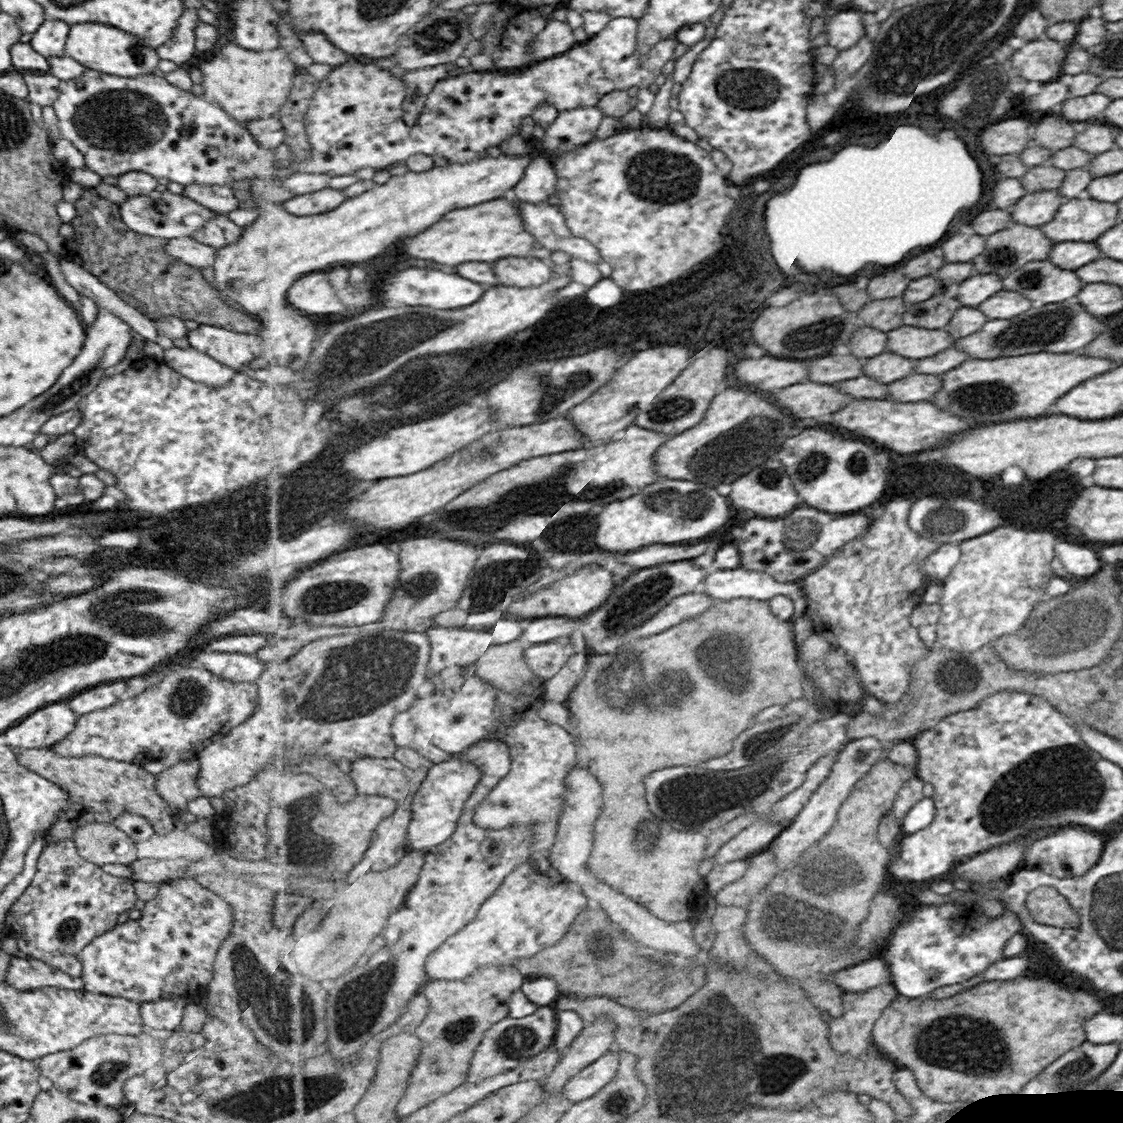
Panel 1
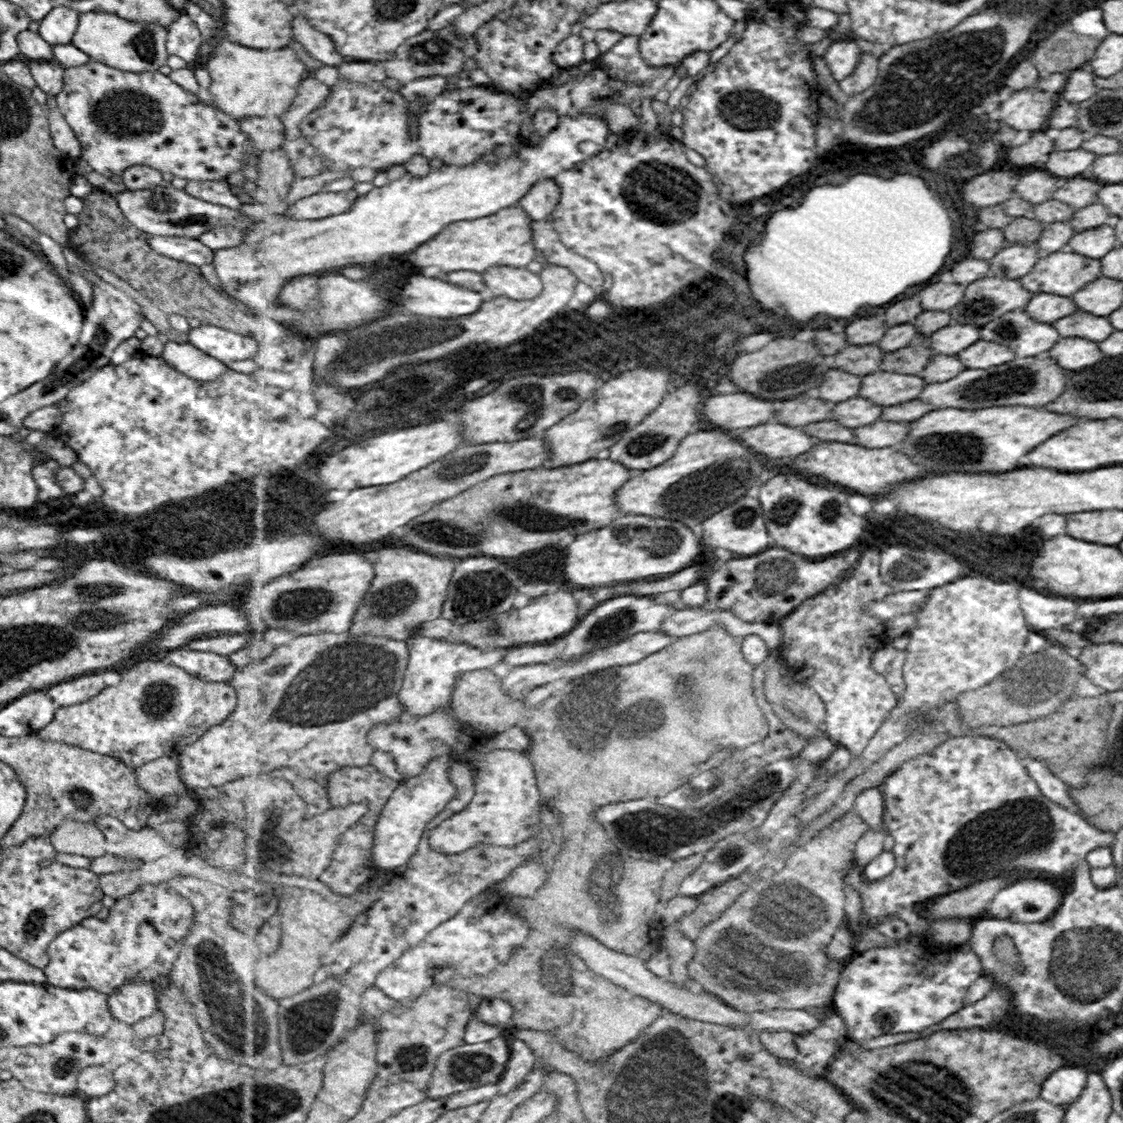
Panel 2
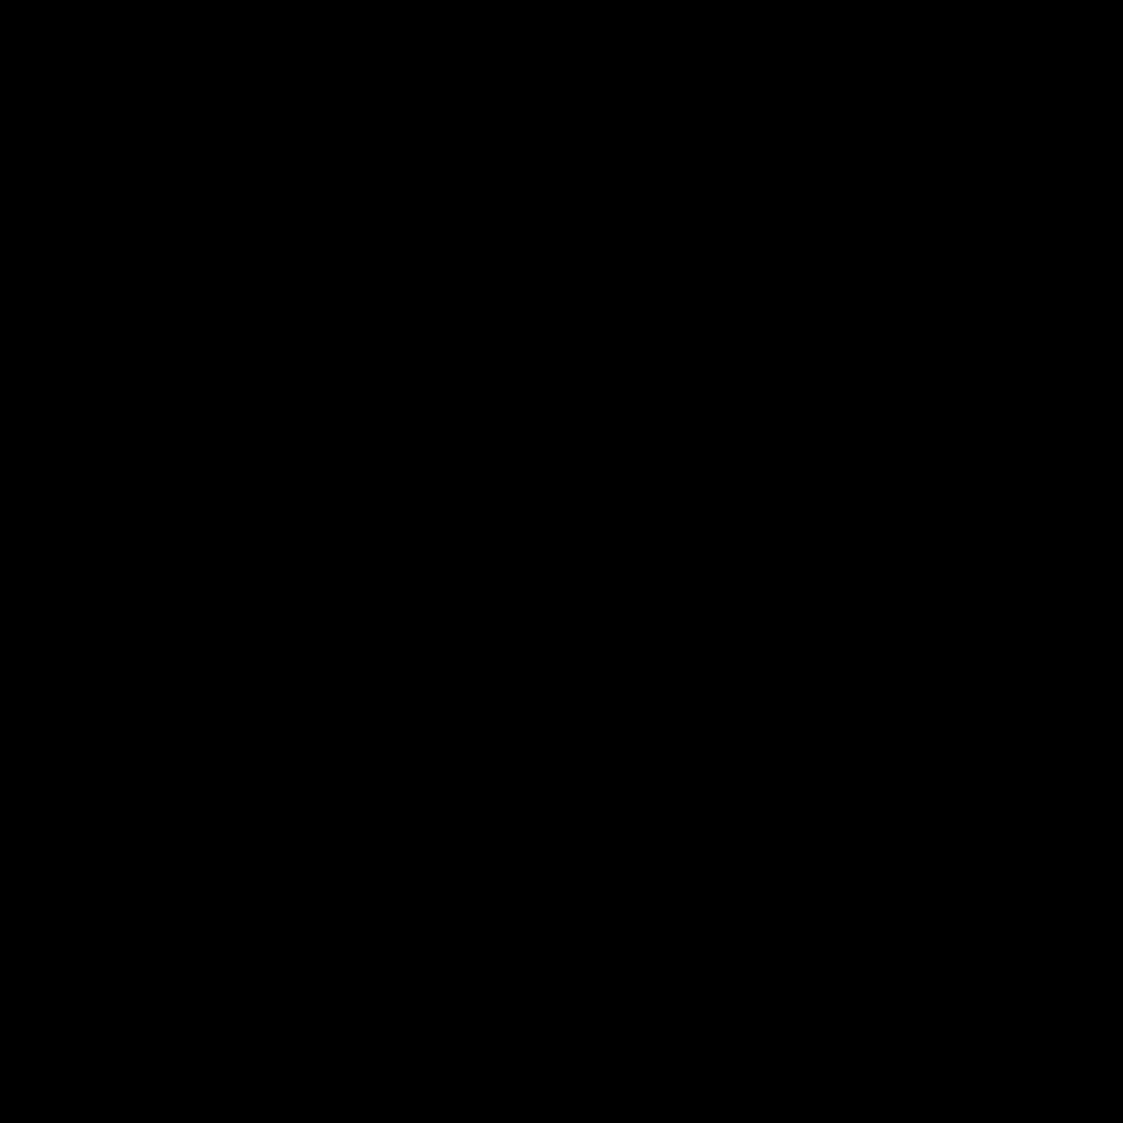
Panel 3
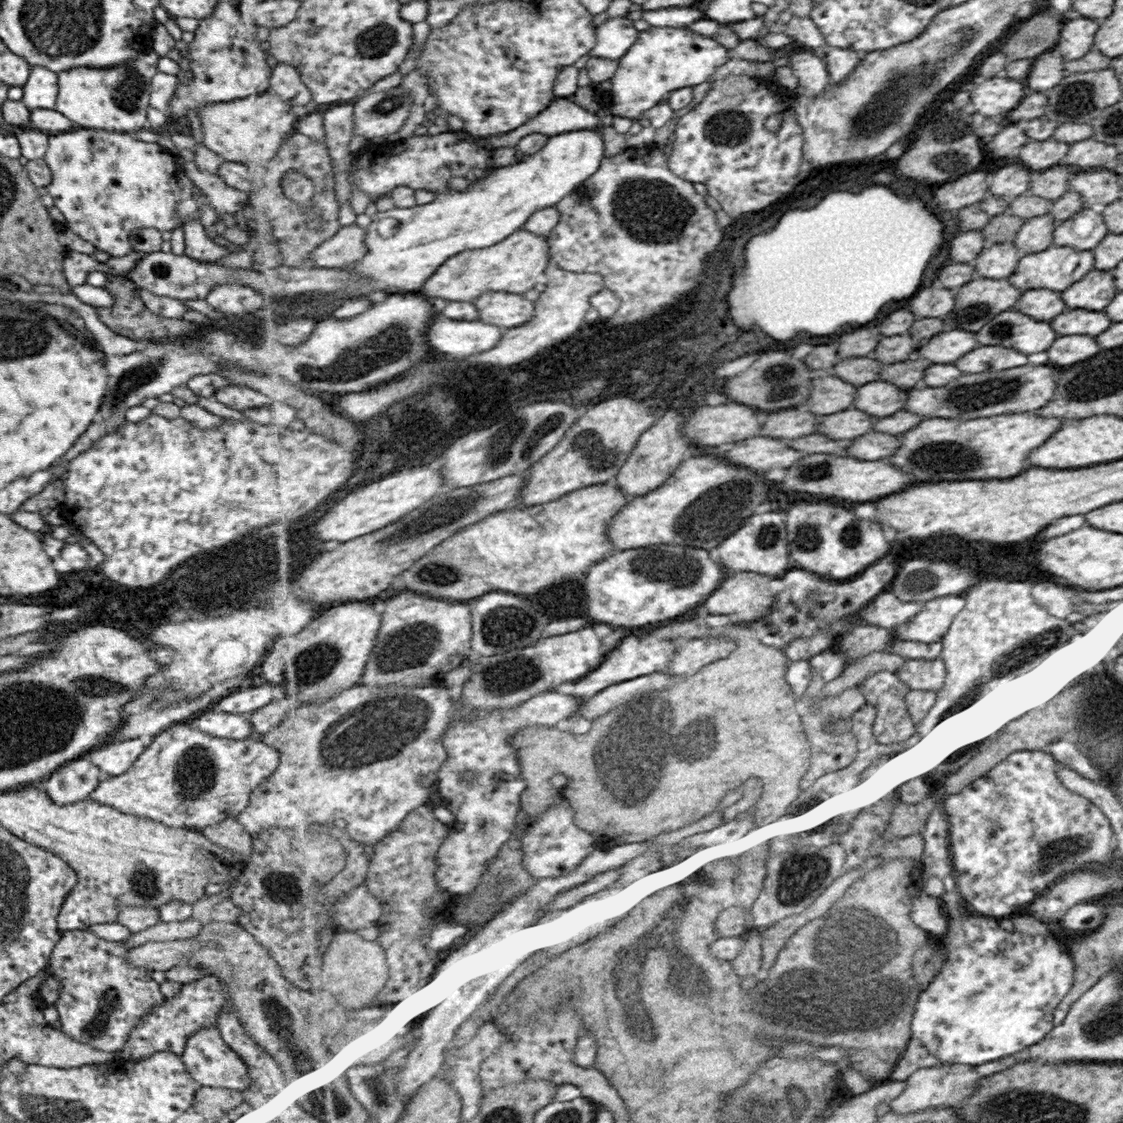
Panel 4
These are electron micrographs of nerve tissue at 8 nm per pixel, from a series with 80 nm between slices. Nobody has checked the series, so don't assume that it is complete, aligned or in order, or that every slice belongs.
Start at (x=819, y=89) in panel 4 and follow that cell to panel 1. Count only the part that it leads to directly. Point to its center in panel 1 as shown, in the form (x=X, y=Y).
(x=845, y=29)

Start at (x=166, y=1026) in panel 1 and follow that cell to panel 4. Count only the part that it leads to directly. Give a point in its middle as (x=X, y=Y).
(x=210, y=1063)

